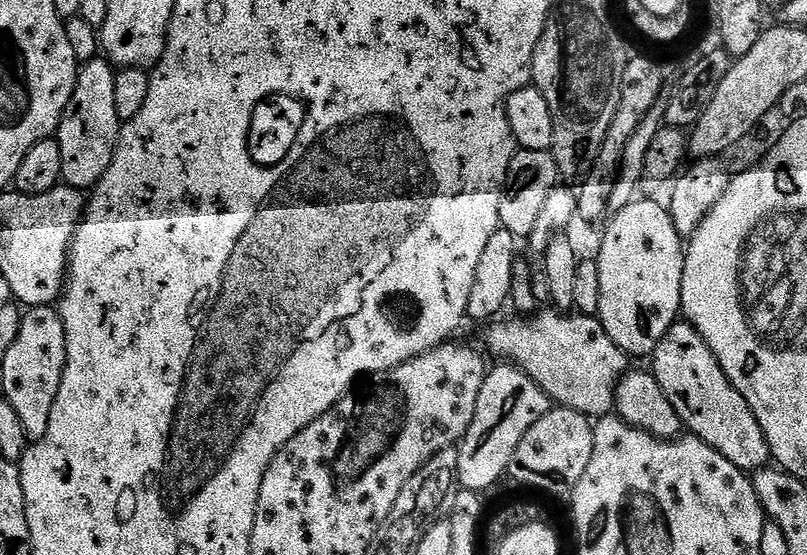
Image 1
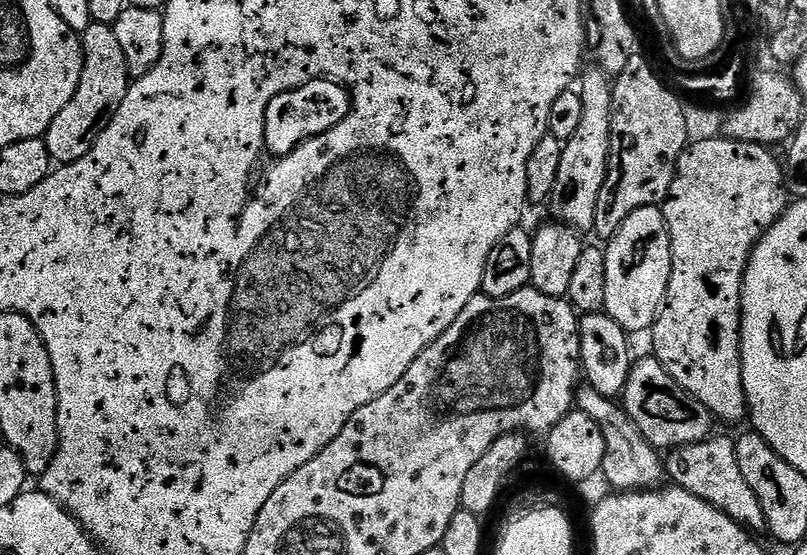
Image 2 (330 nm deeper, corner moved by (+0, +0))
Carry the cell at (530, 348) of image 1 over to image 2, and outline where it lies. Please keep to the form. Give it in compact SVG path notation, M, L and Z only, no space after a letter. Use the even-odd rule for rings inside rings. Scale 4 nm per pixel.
M645 355L645 360L637 359L632 365L628 381L624 387L622 407L628 417L638 426L638 430L652 447L657 450L681 448L687 444L697 444L713 435L714 417L698 398L694 398L657 362L655 356Z

